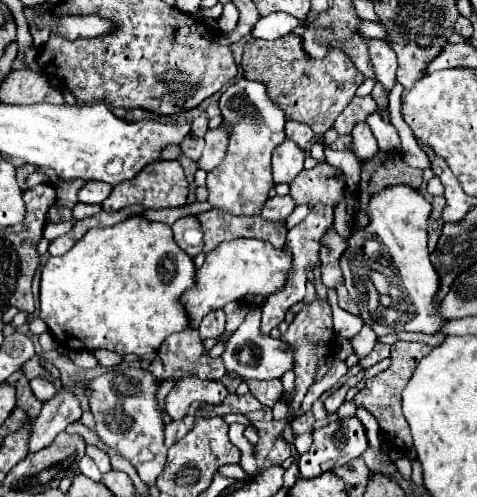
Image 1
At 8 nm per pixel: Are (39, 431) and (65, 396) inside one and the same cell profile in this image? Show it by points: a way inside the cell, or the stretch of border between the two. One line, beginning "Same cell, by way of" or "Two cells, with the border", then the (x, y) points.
Same cell, by way of (55, 403)

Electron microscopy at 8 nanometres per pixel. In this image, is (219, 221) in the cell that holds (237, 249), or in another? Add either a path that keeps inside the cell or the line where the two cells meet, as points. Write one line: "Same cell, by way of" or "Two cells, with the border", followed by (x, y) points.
Two cells, with the border (206, 255), (217, 250), (221, 243), (240, 238), (265, 240), (277, 249), (285, 247)

